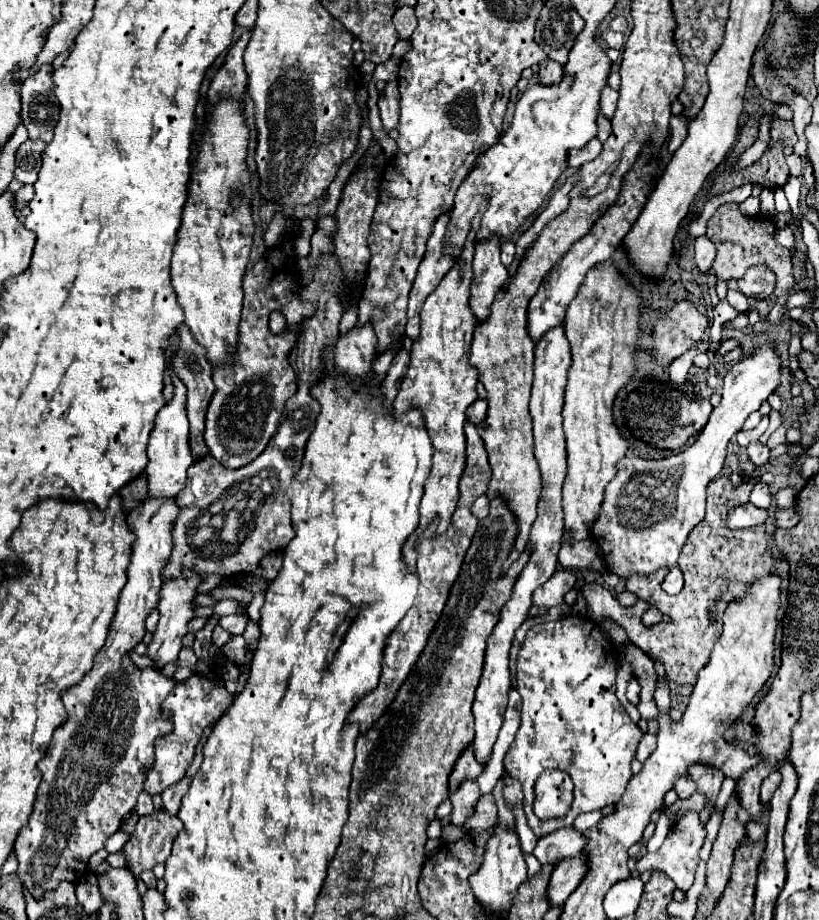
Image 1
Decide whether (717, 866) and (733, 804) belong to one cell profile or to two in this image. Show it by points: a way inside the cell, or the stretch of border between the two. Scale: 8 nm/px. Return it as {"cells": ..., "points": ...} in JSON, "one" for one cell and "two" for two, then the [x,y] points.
{"cells":"one","points":[[729,835]]}

